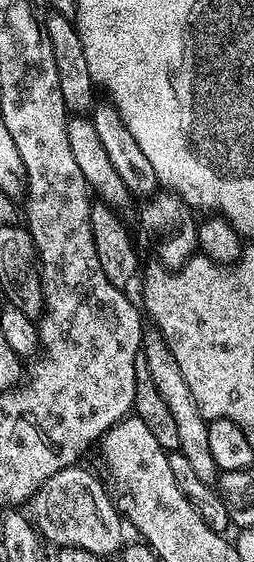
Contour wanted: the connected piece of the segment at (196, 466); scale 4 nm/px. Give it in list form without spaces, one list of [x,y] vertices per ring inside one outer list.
[[[152,325],[147,328],[146,332],[152,339],[147,339],[147,345],[142,347],[142,358],[146,361],[146,365],[152,363],[150,377],[154,377],[154,385],[158,389],[162,401],[166,401],[166,405],[170,409],[170,417],[174,417],[174,425],[178,425],[179,454],[184,455],[189,469],[202,482],[215,484],[218,479],[218,468],[214,456],[210,454],[210,440],[206,437],[208,424],[202,417],[202,413],[190,393],[190,385],[186,385],[186,377],[182,377],[182,371],[178,369],[178,361],[174,361],[174,353],[164,342],[160,330]]]

